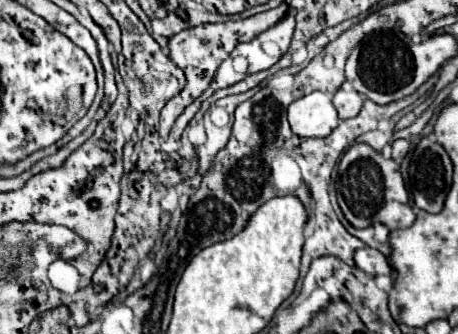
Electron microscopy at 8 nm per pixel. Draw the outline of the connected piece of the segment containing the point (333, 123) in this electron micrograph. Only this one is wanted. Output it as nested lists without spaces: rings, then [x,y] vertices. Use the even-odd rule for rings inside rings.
[[[311,92],[287,108],[289,124],[293,134],[301,138],[325,138],[337,128],[339,116],[331,102],[331,96],[325,92]]]

